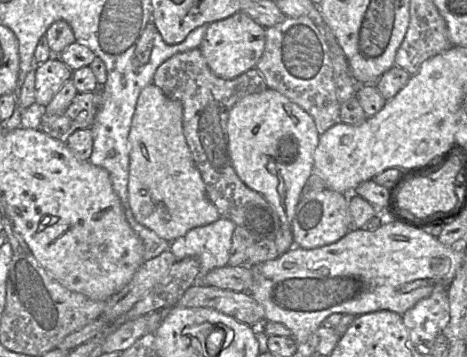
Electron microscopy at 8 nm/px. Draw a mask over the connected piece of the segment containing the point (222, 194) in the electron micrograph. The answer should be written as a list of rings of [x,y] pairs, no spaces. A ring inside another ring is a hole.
[[[195,48],[176,54],[162,63],[156,70],[153,84],[160,88],[168,98],[182,103],[183,133],[187,145],[205,183],[207,196],[215,205],[221,217],[231,220],[237,226],[246,228],[256,241],[274,239],[281,226],[280,218],[275,208],[261,194],[250,189],[238,177],[231,160],[227,131],[228,117],[233,106],[247,95],[268,89],[261,73],[253,68],[232,80],[220,78],[211,71],[201,50]]]

